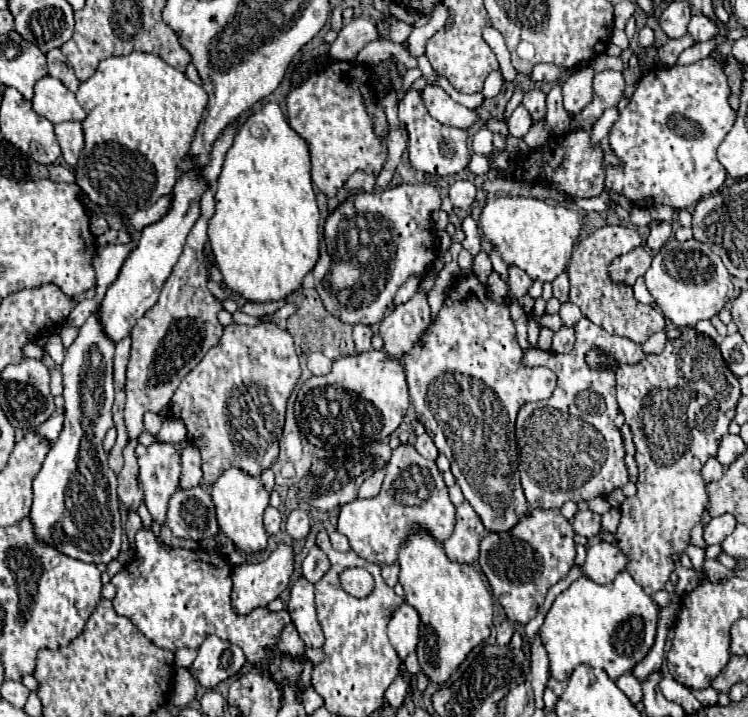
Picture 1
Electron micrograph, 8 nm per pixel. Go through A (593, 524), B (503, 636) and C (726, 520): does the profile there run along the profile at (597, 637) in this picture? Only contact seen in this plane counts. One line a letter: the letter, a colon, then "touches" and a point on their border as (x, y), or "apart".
A: apart
B: apart
C: apart

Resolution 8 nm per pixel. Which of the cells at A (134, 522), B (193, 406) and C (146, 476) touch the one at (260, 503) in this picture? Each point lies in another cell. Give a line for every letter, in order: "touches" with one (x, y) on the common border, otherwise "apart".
A: apart
B: touches (239, 468)
C: apart

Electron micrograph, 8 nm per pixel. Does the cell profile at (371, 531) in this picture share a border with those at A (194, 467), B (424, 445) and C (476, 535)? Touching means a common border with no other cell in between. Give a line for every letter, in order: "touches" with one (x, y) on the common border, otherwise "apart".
A: apart
B: touches (423, 456)
C: touches (454, 524)

